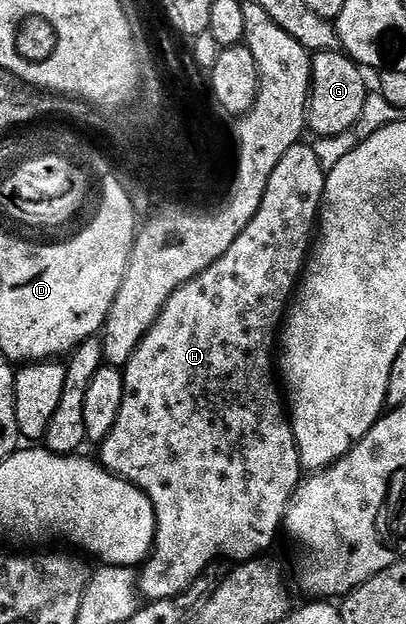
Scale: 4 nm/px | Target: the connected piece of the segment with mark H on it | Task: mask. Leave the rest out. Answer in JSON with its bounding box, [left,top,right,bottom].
[99,143,327,602]

